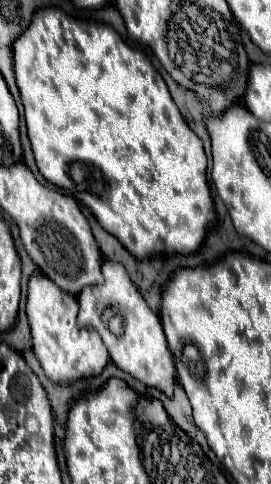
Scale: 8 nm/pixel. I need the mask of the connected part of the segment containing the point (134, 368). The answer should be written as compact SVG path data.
M104 261L102 263L102 275L104 283L98 287L88 287L78 295L80 303L80 323L84 327L94 327L102 341L108 347L108 353L112 361L132 375L134 379L142 381L148 387L156 387L172 395L174 383L176 383L176 371L174 371L174 359L166 343L166 335L162 329L162 323L158 315L148 307L144 297L138 293L136 285L128 277L126 269L118 261Z

